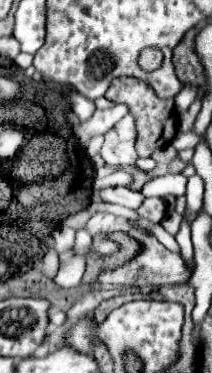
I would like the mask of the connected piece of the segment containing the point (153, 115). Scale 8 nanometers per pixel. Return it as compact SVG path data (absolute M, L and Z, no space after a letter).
M117 78L109 86L109 92L105 94L115 104L125 104L129 108L129 114L135 118L137 126L137 154L147 158L153 154L157 148L165 148L171 144L171 140L177 134L177 116L175 116L175 106L173 100L161 100L155 96L155 92L137 78Z

